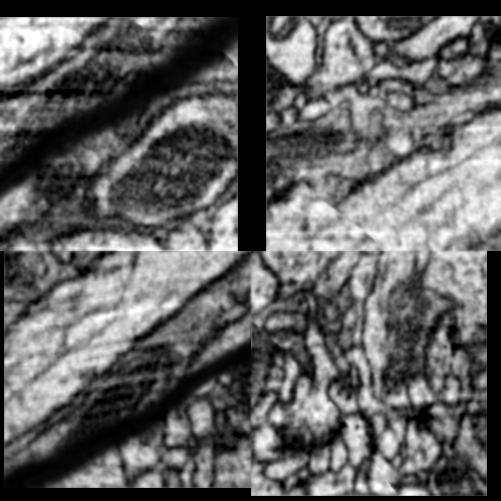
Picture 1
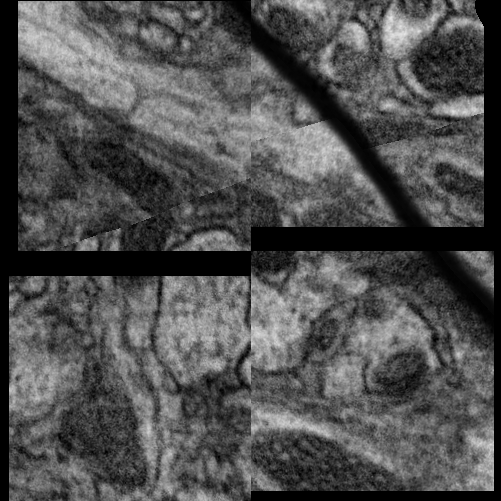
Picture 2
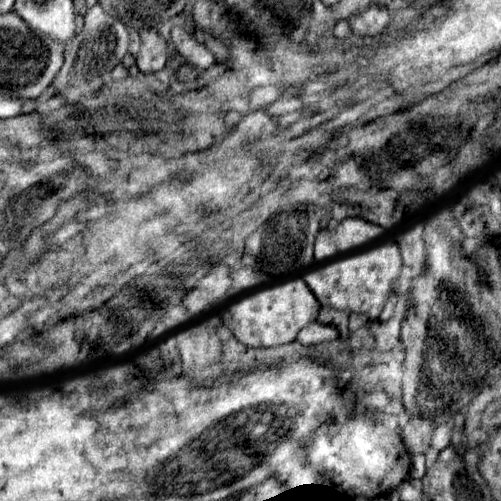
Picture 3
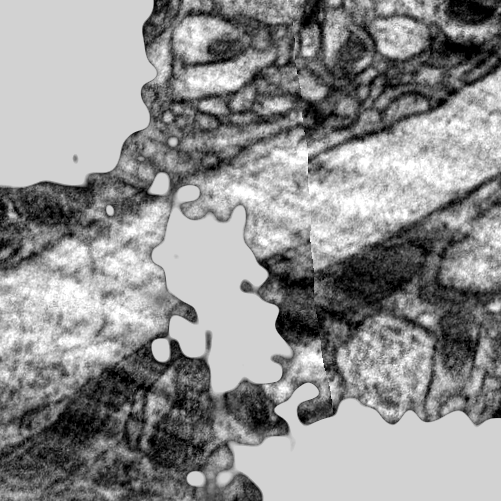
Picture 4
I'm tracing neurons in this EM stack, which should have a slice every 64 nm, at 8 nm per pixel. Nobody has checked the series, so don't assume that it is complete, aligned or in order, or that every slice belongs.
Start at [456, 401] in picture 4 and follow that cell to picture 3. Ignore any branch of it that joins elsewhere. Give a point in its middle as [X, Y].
[411, 246]

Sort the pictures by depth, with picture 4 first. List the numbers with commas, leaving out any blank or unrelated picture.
4, 1, 2, 3

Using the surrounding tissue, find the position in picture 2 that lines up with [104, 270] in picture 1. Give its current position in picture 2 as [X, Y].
[150, 59]

